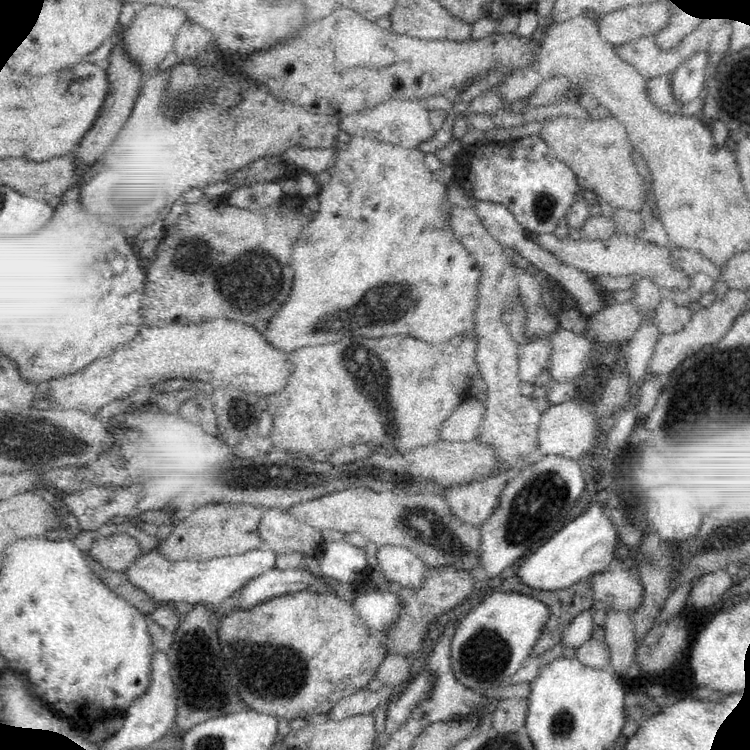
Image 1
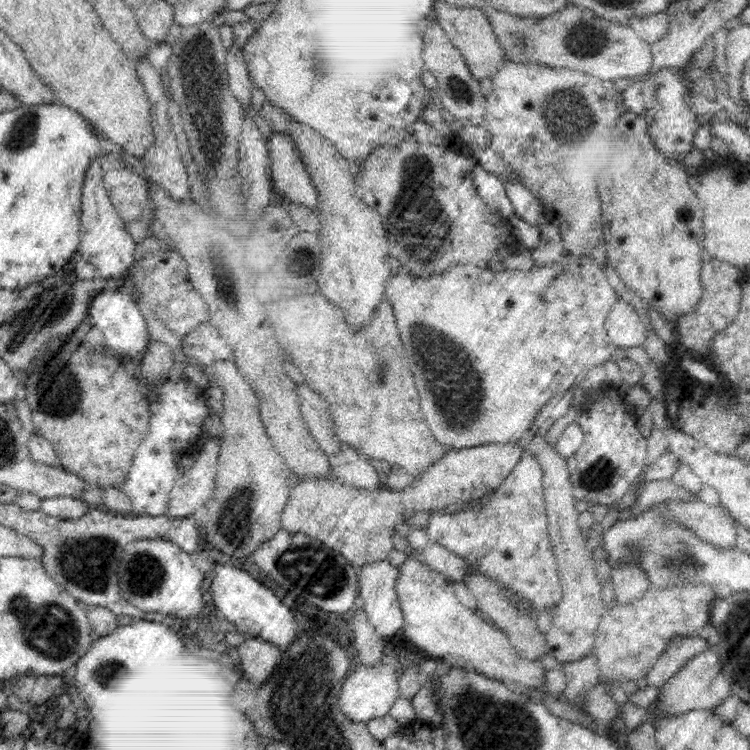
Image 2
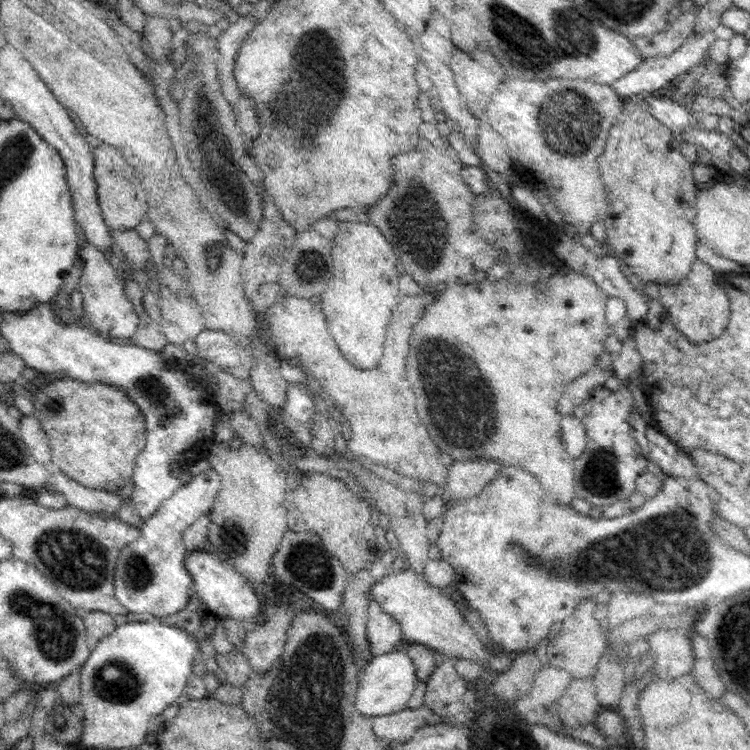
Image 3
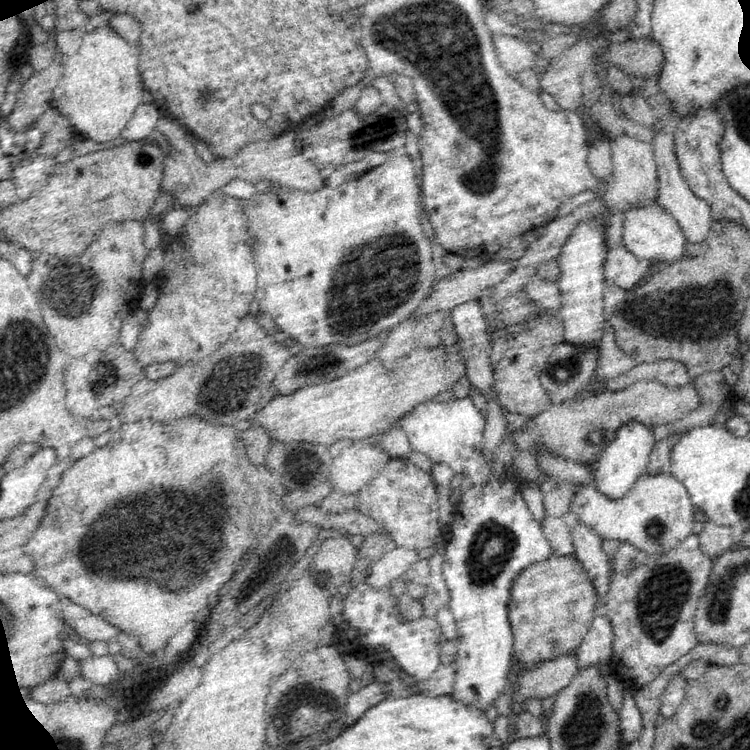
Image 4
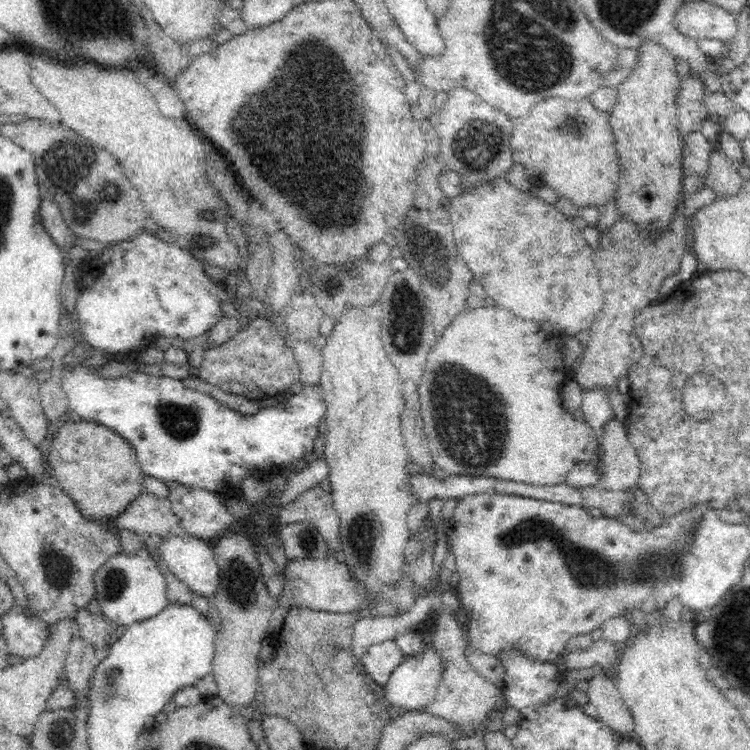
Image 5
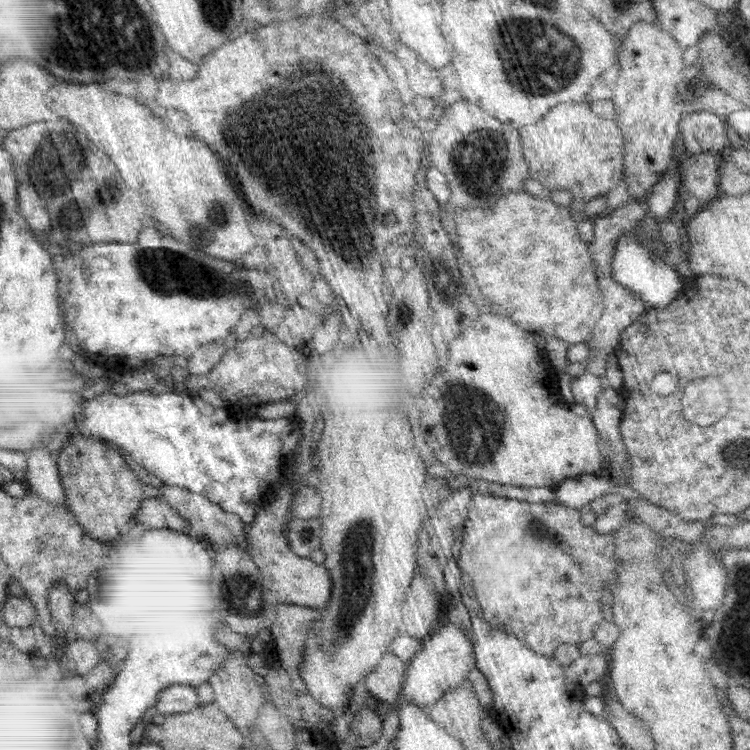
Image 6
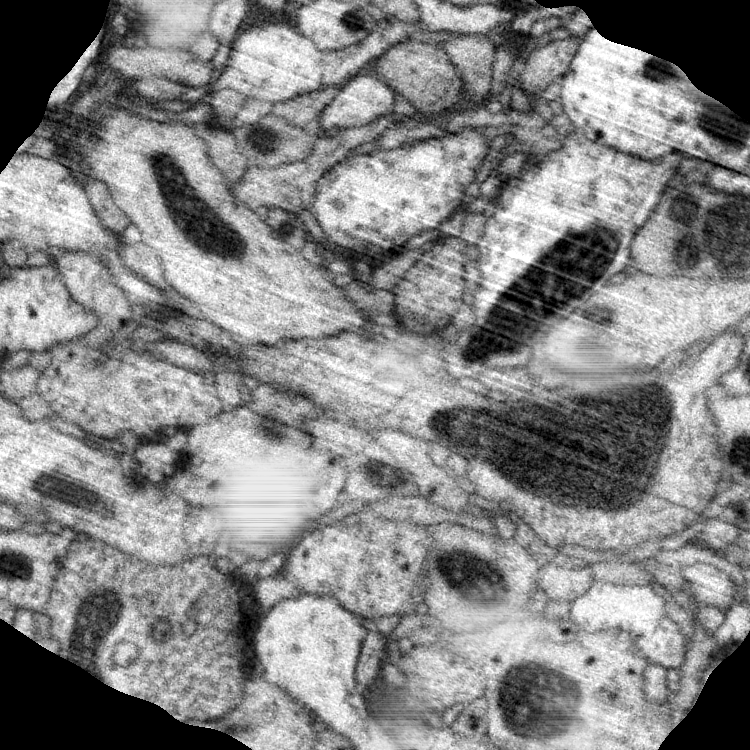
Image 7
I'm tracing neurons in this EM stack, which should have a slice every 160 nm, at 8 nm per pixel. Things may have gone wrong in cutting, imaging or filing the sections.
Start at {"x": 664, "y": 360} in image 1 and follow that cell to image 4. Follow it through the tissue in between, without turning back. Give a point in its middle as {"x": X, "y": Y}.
{"x": 582, "y": 283}

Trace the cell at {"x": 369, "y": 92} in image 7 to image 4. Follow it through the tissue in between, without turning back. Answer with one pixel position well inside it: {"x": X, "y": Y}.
{"x": 624, "y": 460}

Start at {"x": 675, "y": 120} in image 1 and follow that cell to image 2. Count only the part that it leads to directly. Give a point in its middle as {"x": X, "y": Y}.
{"x": 632, "y": 636}

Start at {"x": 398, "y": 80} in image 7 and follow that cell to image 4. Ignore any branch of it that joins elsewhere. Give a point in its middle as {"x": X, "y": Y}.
{"x": 553, "y": 604}

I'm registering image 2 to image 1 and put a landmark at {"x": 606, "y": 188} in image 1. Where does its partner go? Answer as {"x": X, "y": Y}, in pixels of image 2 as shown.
{"x": 629, "y": 529}

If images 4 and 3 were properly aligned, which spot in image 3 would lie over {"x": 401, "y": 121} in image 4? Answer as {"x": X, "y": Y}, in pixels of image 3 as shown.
{"x": 601, "y": 495}

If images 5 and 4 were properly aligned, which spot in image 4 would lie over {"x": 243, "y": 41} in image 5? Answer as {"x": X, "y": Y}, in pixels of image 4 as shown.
{"x": 116, "y": 623}

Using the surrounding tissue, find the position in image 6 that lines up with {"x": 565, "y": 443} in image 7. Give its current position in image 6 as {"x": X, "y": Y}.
{"x": 321, "y": 180}

